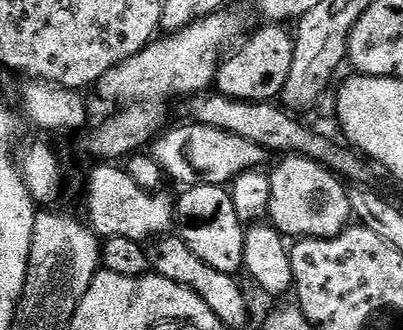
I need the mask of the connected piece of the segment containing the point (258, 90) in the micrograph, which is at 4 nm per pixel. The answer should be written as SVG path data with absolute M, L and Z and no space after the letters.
M264 24L261 30L256 30L248 38L248 43L237 54L229 53L216 67L215 89L225 94L227 98L233 98L239 102L270 102L279 99L286 84L286 76L290 76L290 64L294 64L294 38L288 34L283 25Z

